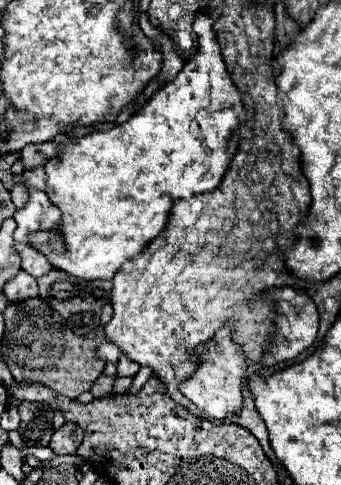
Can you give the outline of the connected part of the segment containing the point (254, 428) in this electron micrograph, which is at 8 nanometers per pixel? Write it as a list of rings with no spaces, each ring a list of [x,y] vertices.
[[[249,384],[243,386],[243,408],[241,408],[241,412],[229,414],[221,423],[241,424],[244,428],[249,428],[251,433],[259,440],[265,454],[271,458],[271,462],[277,464],[277,458],[275,458],[275,454],[273,454],[273,450],[271,450],[271,446],[269,446],[267,428],[260,418],[259,412],[257,412],[257,408],[255,408],[255,398],[253,398],[253,394],[251,394]]]

